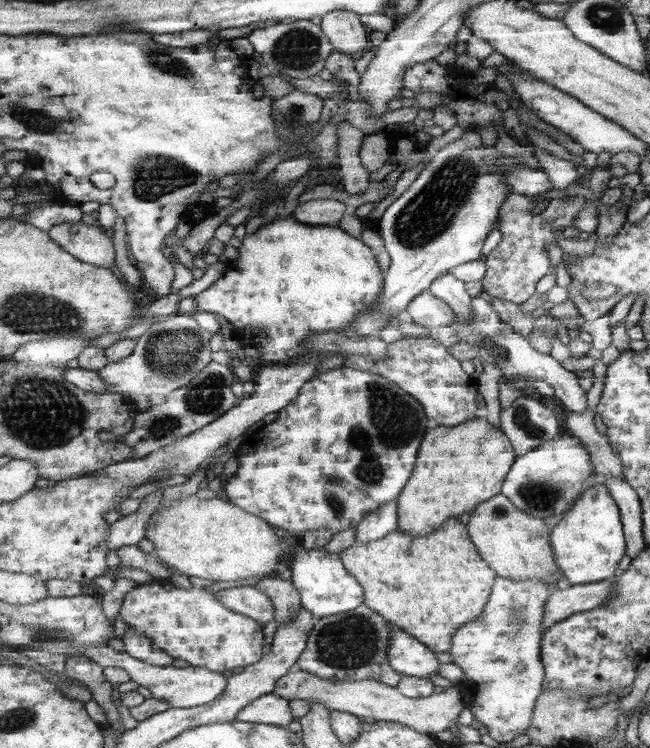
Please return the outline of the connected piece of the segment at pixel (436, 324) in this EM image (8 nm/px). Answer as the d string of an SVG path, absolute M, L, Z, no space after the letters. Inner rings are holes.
M427 290L411 301L406 317L430 330L452 326L456 312L441 297Z

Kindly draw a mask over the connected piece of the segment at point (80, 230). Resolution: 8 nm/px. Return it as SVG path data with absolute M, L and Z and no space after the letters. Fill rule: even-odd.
M64 222L49 230L51 238L82 261L110 269L115 264L110 232L85 222Z

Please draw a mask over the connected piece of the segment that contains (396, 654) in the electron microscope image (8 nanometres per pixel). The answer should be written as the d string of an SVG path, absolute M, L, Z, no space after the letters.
M393 625L391 631L389 660L397 672L419 678L429 679L429 676L437 674L441 668L434 649L397 625Z

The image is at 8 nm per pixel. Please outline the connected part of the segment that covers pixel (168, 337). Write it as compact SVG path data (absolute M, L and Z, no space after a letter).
M177 314L153 323L136 340L136 350L121 362L110 363L101 373L117 394L163 394L166 398L174 390L189 384L212 362L211 332L203 330L193 315Z

